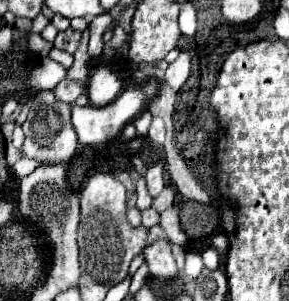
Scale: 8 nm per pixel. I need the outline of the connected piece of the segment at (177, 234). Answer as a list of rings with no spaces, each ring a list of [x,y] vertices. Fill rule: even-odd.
[[[173,206],[173,208],[167,208],[163,214],[161,214],[161,228],[165,230],[167,238],[177,244],[179,248],[185,248],[187,242],[189,242],[189,236],[183,232],[181,228],[181,222],[179,222],[179,210]]]

